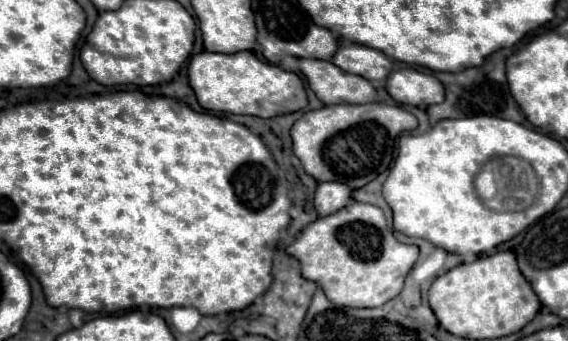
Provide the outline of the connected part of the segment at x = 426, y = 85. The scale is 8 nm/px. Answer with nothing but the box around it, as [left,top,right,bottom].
[385,67,445,105]

